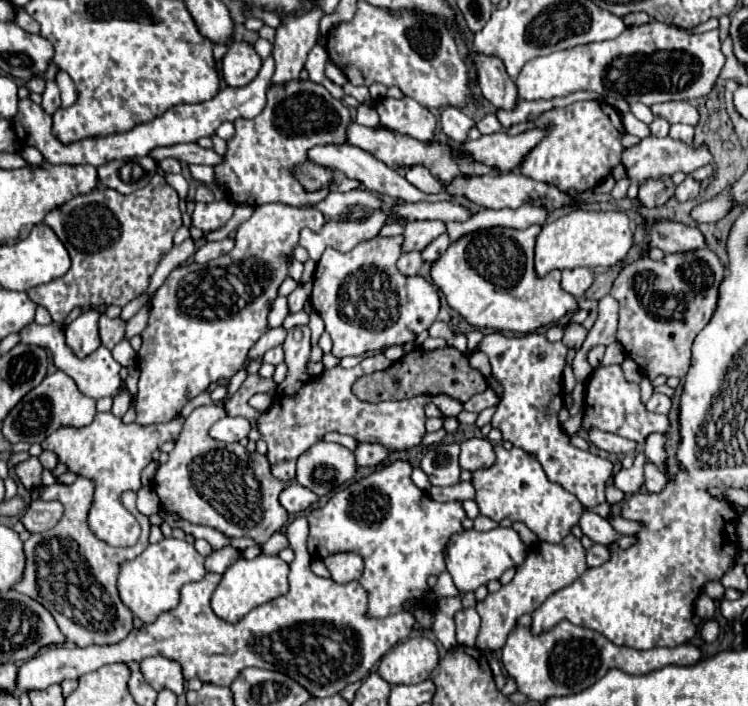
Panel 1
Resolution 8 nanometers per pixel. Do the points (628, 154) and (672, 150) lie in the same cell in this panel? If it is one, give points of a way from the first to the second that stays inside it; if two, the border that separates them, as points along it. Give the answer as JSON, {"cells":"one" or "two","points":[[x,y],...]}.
{"cells":"one","points":[[658,143]]}

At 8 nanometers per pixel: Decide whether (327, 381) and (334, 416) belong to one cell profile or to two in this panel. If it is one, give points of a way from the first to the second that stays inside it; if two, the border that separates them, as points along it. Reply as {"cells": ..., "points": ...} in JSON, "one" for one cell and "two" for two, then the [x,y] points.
{"cells":"one","points":[[335,415]]}

